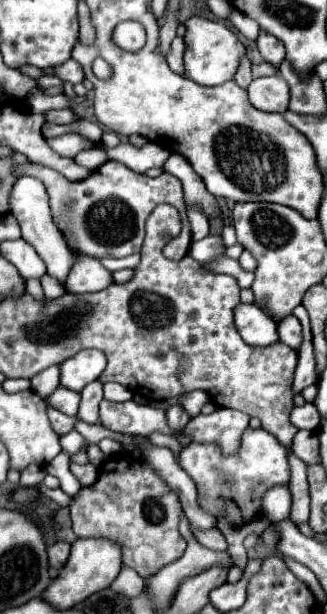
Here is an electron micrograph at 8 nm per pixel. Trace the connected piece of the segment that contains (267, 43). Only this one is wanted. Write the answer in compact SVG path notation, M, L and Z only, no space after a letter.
M259 32L259 38L257 38L257 48L261 52L261 56L271 62L273 66L279 66L285 58L285 46L279 38L275 38L273 34L267 34L267 32Z

